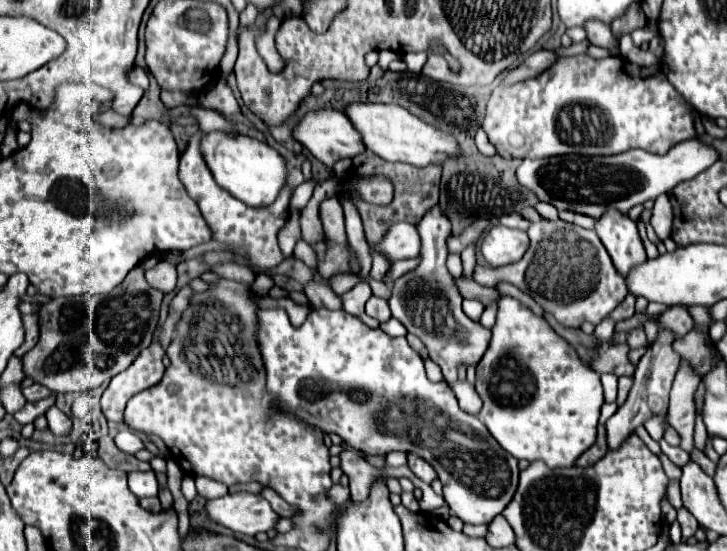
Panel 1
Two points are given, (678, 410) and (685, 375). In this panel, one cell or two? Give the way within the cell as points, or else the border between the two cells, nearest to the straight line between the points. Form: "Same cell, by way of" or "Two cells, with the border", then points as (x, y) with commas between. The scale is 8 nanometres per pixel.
Same cell, by way of (682, 393)

